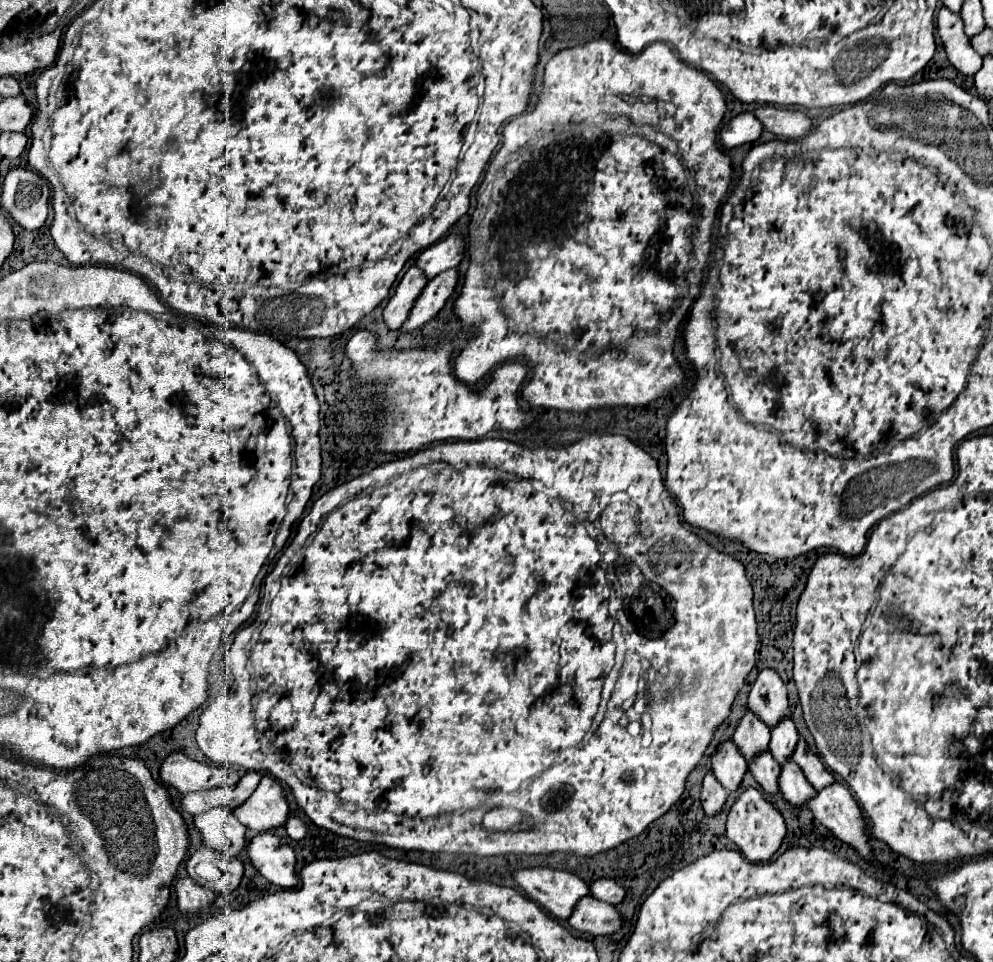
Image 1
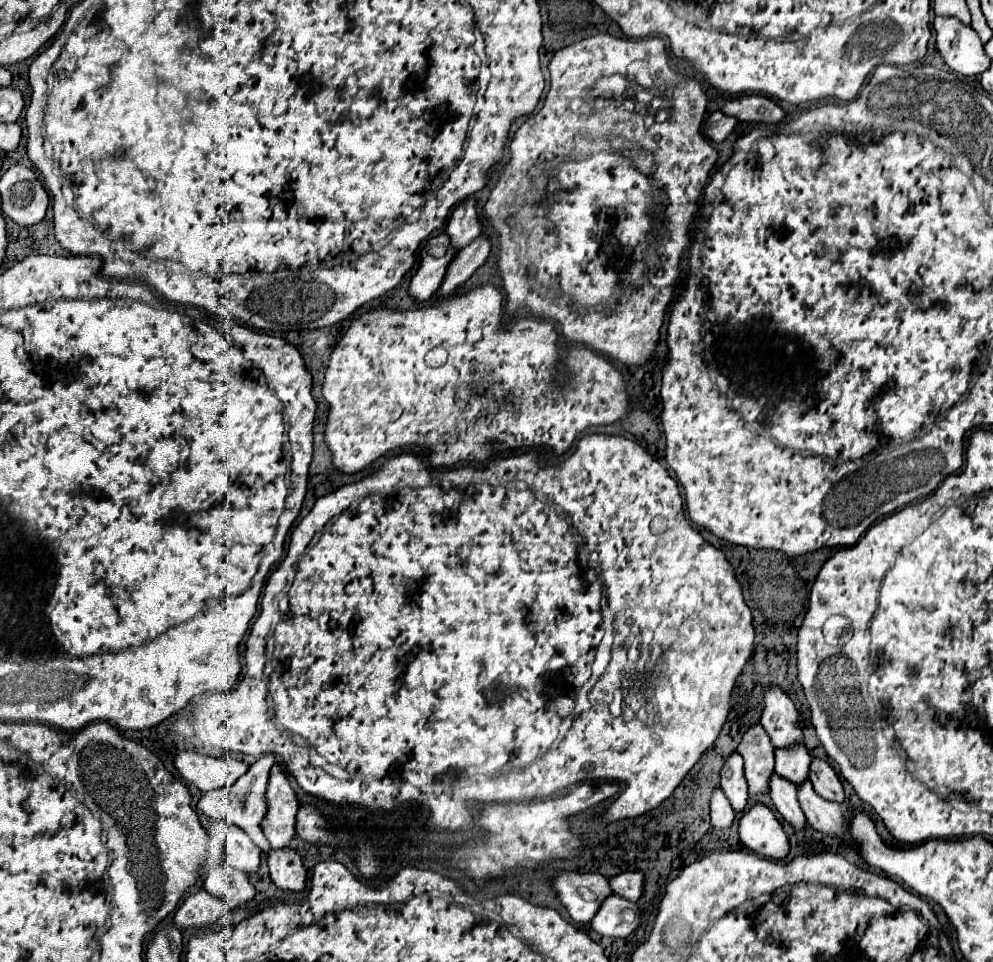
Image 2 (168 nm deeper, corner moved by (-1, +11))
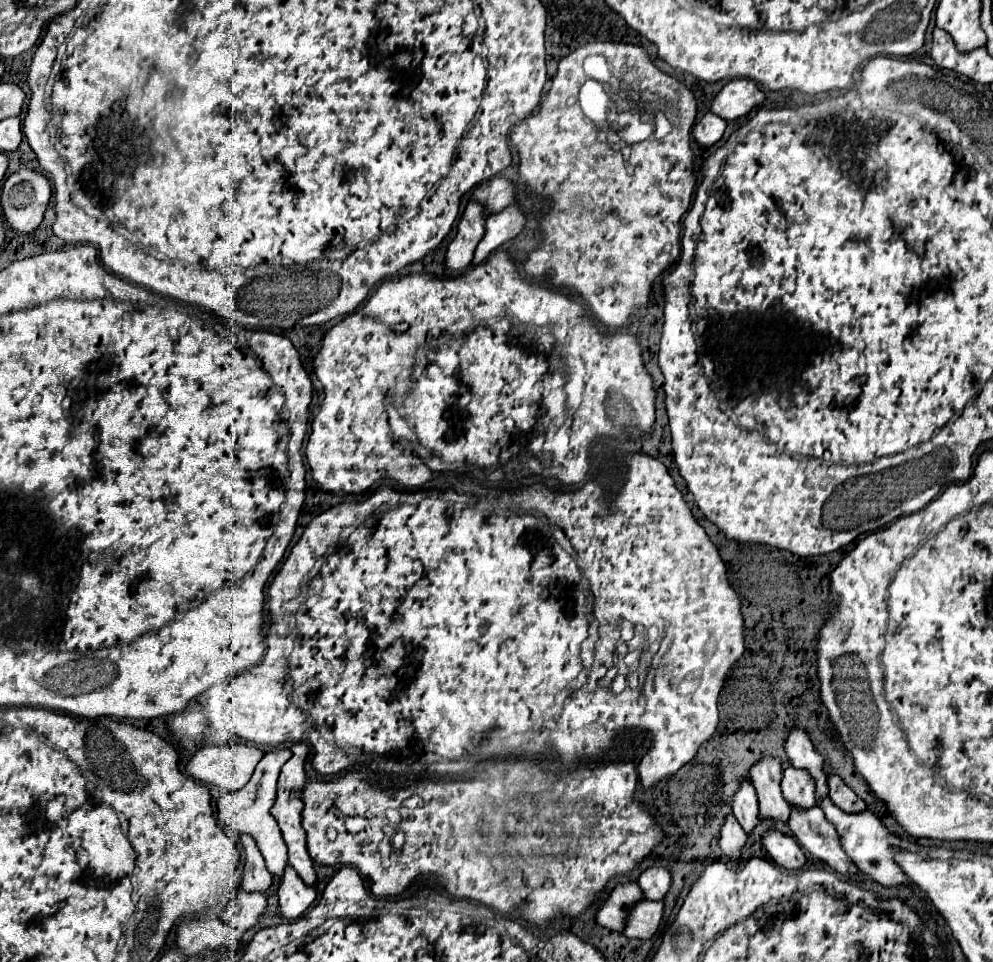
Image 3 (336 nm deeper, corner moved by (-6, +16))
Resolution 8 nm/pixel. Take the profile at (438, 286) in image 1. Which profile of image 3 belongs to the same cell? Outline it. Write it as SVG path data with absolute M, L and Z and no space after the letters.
M510 204L494 216L488 216L484 224L484 236L476 246L474 260L470 266L482 264L494 250L498 250L504 242L512 240L524 228L524 220L524 212L516 204Z

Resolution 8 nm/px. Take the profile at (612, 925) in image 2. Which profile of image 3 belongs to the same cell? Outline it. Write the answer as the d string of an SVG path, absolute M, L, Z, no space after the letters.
M638 900L628 908L622 934L628 938L644 938L644 940L652 938L660 926L662 908L664 908L664 902Z

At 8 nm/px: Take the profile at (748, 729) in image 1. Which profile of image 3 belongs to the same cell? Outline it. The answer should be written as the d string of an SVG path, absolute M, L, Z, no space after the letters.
M762 756L750 768L750 780L756 788L758 802L760 802L760 816L786 822L790 810L788 810L788 802L784 800L782 790L780 790L780 778L782 778L780 758Z

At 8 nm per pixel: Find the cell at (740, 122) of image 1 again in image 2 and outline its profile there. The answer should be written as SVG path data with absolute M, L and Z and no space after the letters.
M715 111L705 121L705 135L711 141L721 143L735 129L735 125L737 125L737 119L735 117L727 117L721 111Z

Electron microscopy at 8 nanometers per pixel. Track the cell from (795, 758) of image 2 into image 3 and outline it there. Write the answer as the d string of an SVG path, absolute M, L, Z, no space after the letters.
M788 766L782 776L782 794L788 804L810 808L816 804L816 782L806 770Z

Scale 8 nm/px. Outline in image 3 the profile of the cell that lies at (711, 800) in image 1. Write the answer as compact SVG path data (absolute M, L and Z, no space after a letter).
M732 812L724 818L724 826L720 830L720 850L732 858L734 862L740 858L740 850L746 842L748 834L744 832L744 828L738 824L738 820L734 820Z

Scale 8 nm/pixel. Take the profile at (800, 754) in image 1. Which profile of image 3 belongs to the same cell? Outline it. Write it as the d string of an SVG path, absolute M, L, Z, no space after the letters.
M828 774L828 796L844 812L860 812L866 808L866 804L856 796L856 792L834 774Z

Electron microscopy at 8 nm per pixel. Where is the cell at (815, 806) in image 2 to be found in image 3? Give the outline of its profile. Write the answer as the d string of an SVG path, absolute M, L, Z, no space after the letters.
M822 798L822 800L818 802L818 806L824 810L826 820L836 828L836 834L838 834L838 840L840 840L840 846L844 848L844 852L854 860L854 864L856 864L862 872L870 874L874 880L878 880L878 882L884 884L884 886L898 886L898 884L906 884L906 882L908 882L908 878L904 876L904 872L896 866L892 852L888 850L890 846L902 846L902 848L906 848L906 850L916 850L916 852L920 852L922 856L934 856L934 858L950 858L950 856L956 856L956 858L970 858L970 856L972 856L972 854L966 852L966 850L956 850L956 852L954 852L954 850L946 850L946 848L924 848L924 846L918 846L918 844L906 844L906 842L902 842L900 838L892 836L892 834L884 828L884 824L880 822L880 818L876 818L870 810L862 810L862 812L856 812L856 814L846 814L846 812L842 812L840 808L836 808L836 806L830 802L830 798Z

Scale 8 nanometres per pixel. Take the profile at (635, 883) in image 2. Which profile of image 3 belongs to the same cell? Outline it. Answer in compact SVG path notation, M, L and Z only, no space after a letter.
M648 868L638 876L638 886L642 888L644 898L662 900L670 888L670 872L666 868Z

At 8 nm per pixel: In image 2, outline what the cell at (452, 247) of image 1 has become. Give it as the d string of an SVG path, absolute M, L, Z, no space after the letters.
M467 197L465 201L461 201L455 207L453 215L449 217L445 231L449 233L453 247L463 249L465 245L469 245L481 233L481 221L477 215L477 199Z

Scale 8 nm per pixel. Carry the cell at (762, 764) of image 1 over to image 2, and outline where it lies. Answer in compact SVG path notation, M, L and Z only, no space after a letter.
M773 775L769 781L771 787L771 801L775 803L777 811L781 813L781 817L795 829L795 831L803 831L807 827L807 819L805 813L799 807L797 801L797 787L791 781L785 781L779 775Z

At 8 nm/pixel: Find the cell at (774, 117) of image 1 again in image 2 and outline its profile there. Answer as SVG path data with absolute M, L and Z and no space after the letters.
M741 95L727 101L721 111L739 121L751 123L779 123L783 119L783 109L763 95Z

